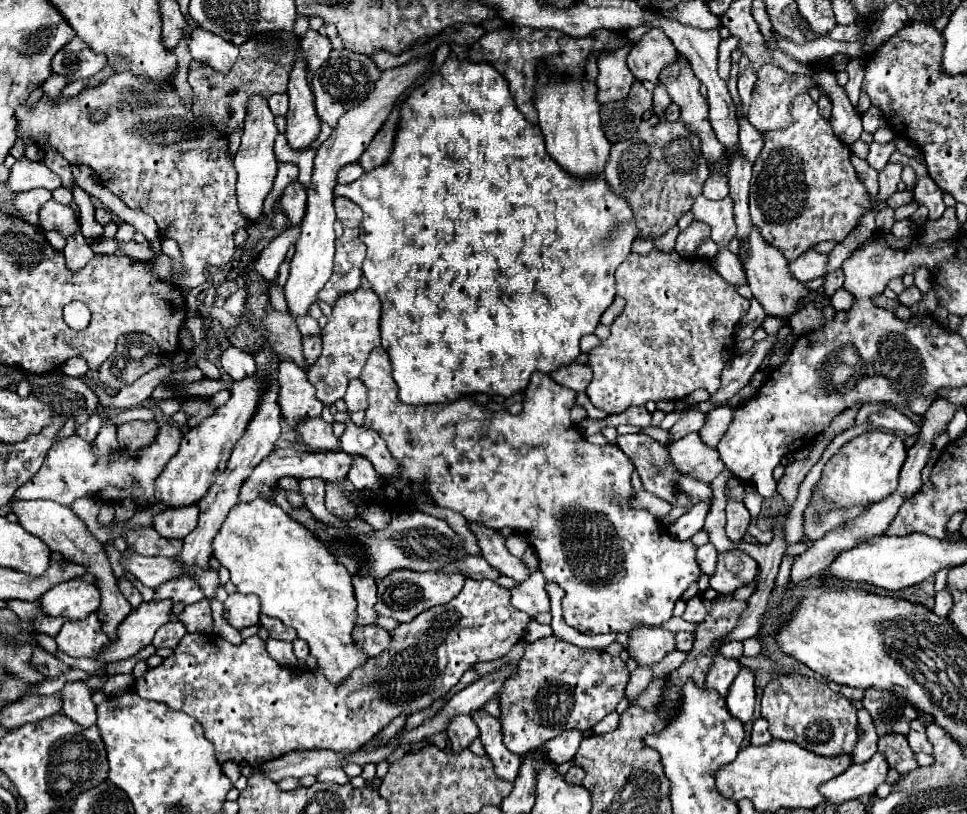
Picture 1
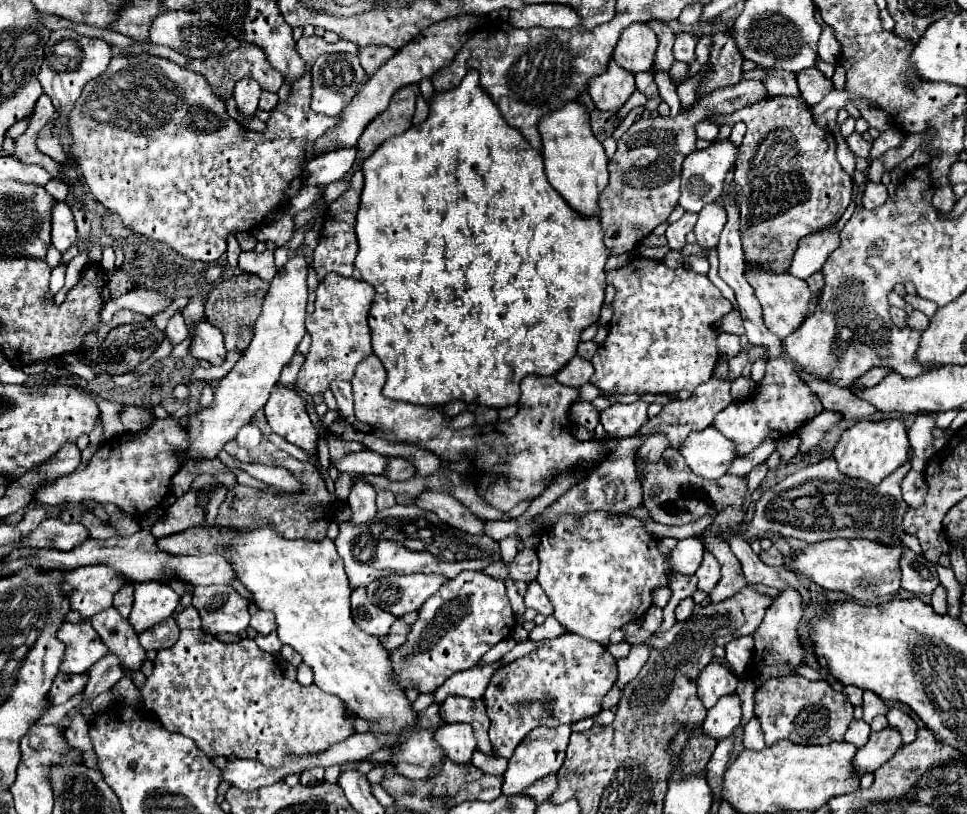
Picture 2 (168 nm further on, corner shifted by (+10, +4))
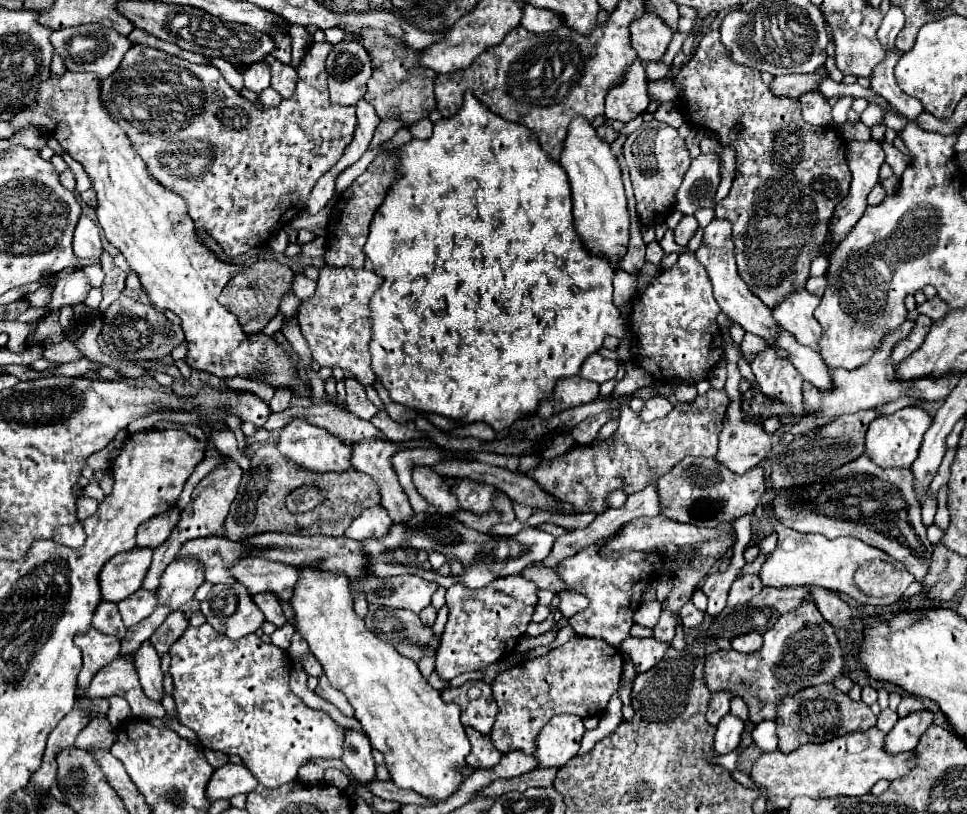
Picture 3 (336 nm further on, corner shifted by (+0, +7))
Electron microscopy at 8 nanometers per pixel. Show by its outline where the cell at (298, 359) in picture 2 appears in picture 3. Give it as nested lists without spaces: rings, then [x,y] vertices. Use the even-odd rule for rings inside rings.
[[[277,387],[273,399],[269,401],[271,411],[283,411],[283,409],[287,409],[289,403],[291,403],[291,397],[293,397],[293,391],[289,387]]]

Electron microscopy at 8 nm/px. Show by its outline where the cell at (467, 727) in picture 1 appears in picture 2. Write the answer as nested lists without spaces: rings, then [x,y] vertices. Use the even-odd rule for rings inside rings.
[[[443,724],[435,732],[435,740],[447,750],[447,758],[457,764],[469,764],[473,752],[477,750],[469,724]]]

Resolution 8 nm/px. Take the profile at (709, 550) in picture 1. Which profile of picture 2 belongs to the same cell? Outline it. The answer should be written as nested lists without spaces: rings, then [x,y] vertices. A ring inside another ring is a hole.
[[[705,552],[703,564],[701,564],[701,568],[695,574],[699,576],[697,588],[703,590],[705,594],[709,594],[717,586],[717,582],[721,580],[721,566],[719,566],[719,562],[717,562],[717,558],[713,554]]]

